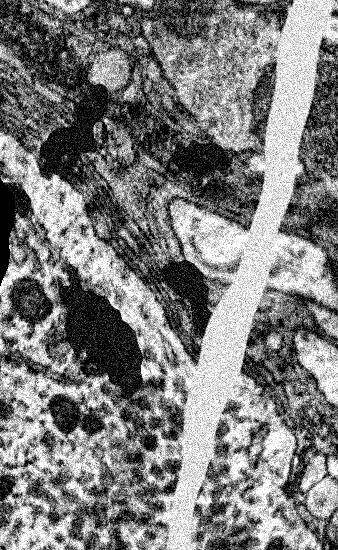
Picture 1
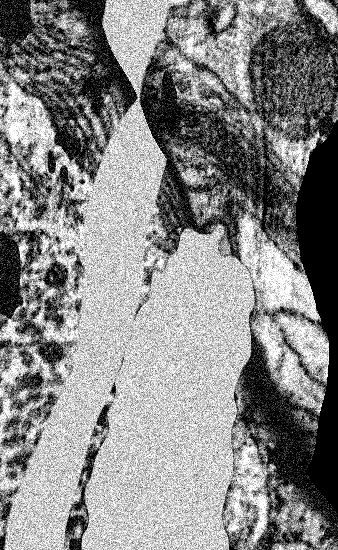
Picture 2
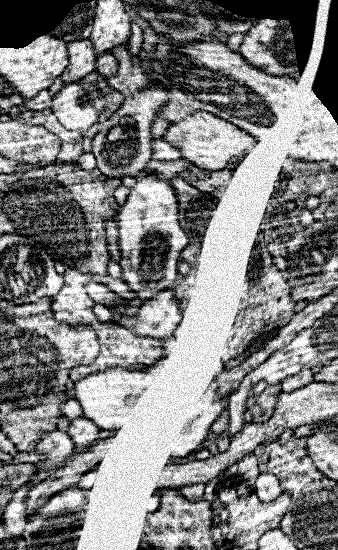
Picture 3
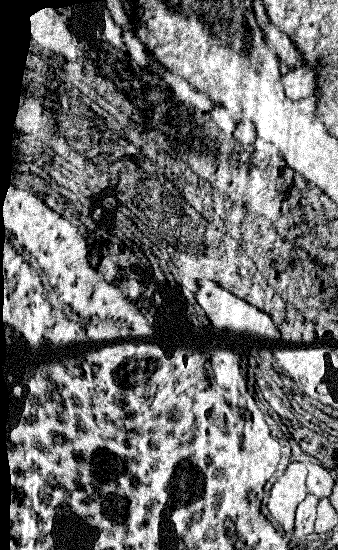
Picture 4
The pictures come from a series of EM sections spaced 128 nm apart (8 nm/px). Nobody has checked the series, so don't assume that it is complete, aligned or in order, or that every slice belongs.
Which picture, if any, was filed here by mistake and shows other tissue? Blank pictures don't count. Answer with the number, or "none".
3

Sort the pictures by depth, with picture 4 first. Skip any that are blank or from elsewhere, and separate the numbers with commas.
4, 2, 1

